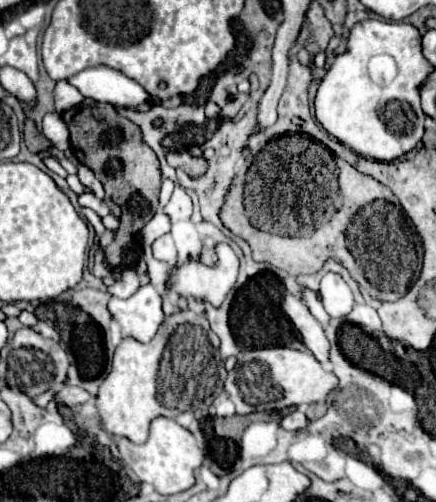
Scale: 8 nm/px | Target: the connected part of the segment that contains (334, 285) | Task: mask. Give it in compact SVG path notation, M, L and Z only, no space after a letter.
M328 272L320 282L320 300L332 318L342 318L352 312L352 292L342 276Z

